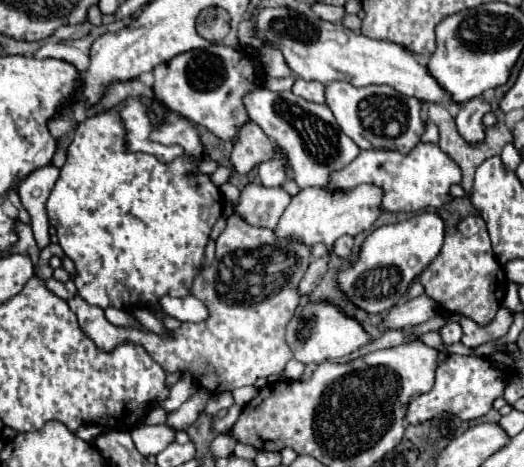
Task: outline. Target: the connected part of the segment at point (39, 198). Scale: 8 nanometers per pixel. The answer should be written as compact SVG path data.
M48 164L48 168L34 170L34 174L30 174L30 178L22 180L22 184L18 188L22 206L30 214L30 224L32 224L34 238L36 238L36 244L38 244L40 250L50 244L48 218L46 218L44 204L46 204L50 190L52 190L56 180L58 180L58 168Z

